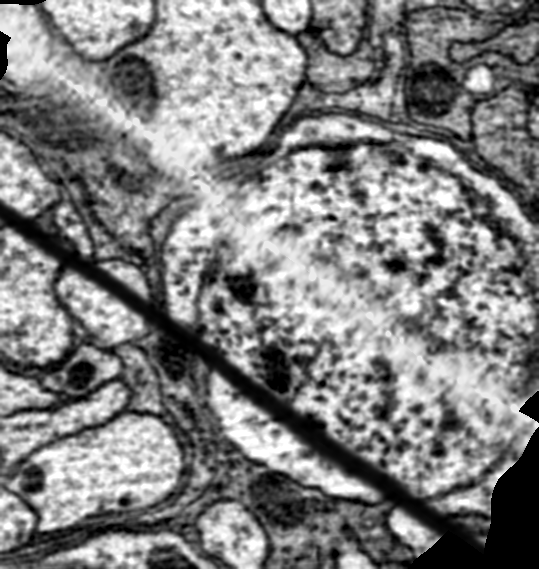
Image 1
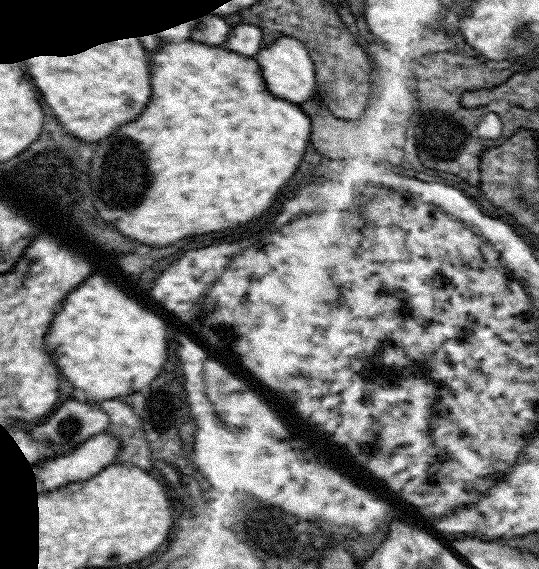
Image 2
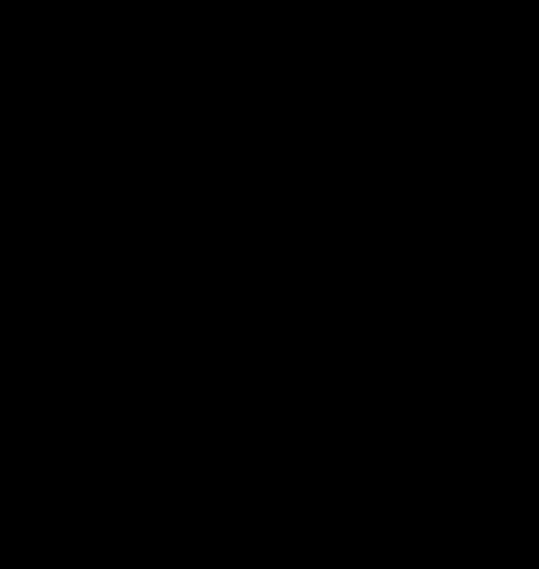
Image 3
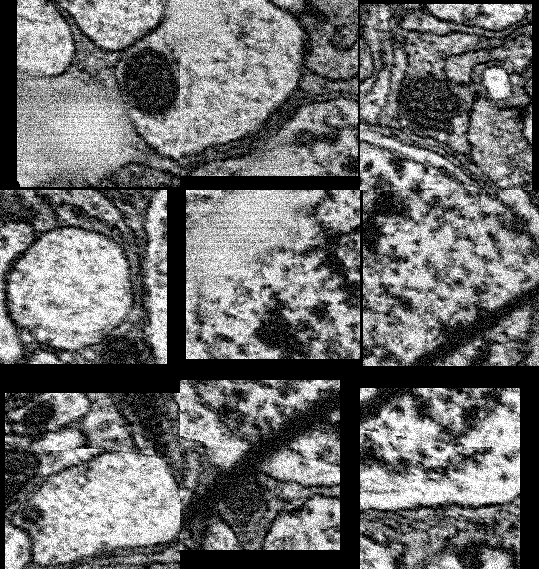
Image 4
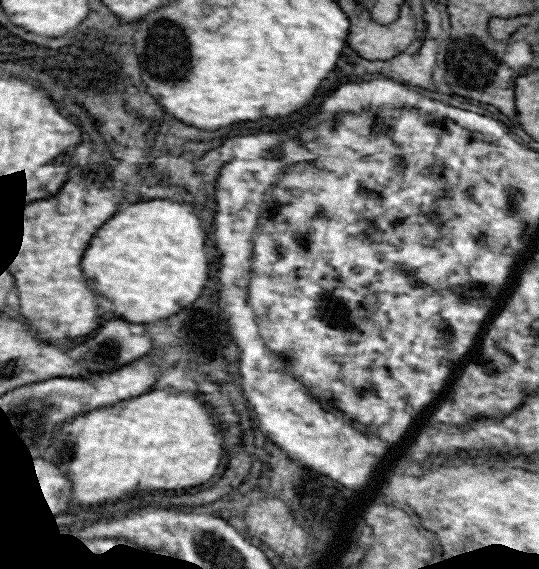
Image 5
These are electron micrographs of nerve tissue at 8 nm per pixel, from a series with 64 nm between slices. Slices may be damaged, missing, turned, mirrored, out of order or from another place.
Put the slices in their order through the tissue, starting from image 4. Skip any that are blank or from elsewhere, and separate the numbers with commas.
4, 5, 1, 2

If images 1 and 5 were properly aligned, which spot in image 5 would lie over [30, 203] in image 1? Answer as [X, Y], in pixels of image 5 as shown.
[52, 143]

